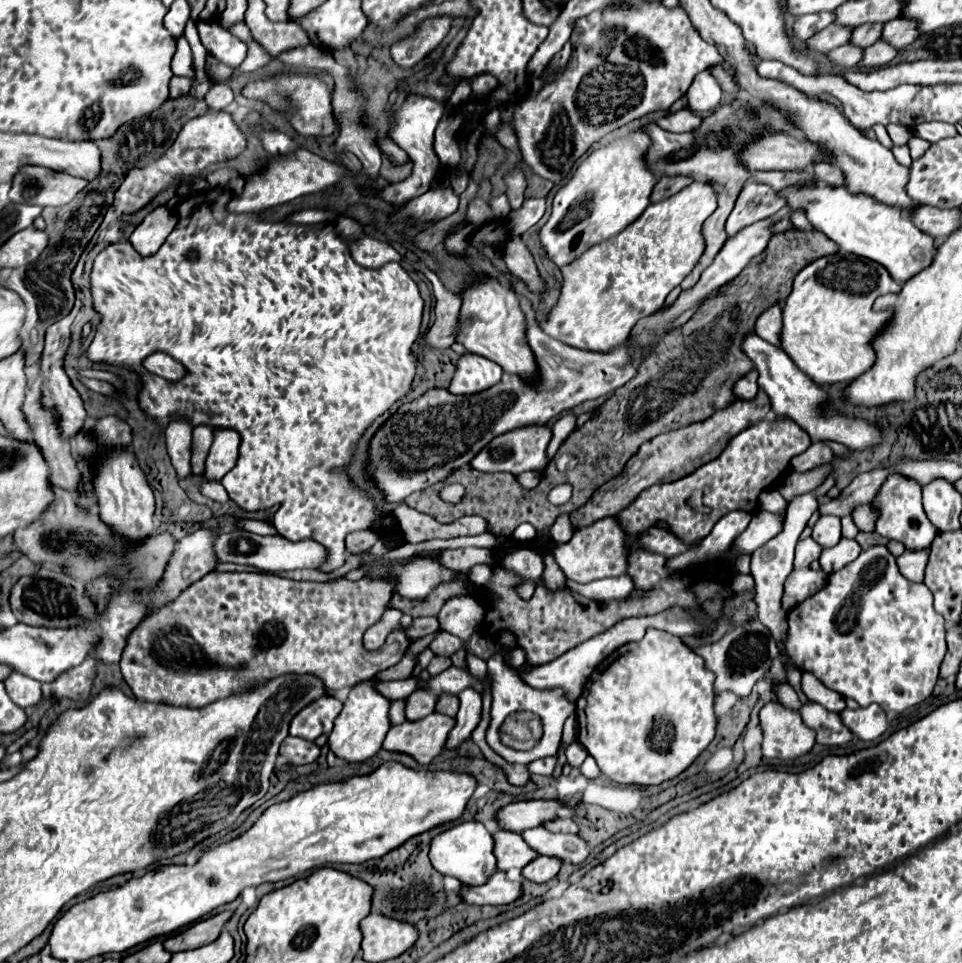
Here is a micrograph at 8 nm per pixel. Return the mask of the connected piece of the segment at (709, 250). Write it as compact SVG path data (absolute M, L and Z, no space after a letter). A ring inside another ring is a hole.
M720 105L714 115L706 115L700 129L692 131L692 133L668 133L662 131L656 123L648 123L642 127L642 131L650 137L650 147L644 155L644 163L648 165L648 169L652 173L658 175L668 175L668 177L676 177L676 175L690 175L694 181L698 183L712 183L716 195L718 195L718 207L712 213L710 219L704 221L702 225L702 235L704 235L704 243L706 249L698 261L698 265L692 269L692 273L682 281L682 289L692 287L698 279L700 273L714 261L716 253L720 251L720 245L724 245L726 241L726 231L724 231L724 223L726 217L730 215L734 201L742 189L742 185L746 183L746 179L750 177L750 173L738 163L736 153L742 149L742 145L750 139L746 139L748 135L754 137L756 133L764 133L764 131L786 131L792 133L796 131L796 127L790 121L784 121L784 117L780 117L780 113L776 113L776 109L768 109L768 105L760 105L756 111L748 111L736 105ZM726 173L728 173L728 195L726 195Z

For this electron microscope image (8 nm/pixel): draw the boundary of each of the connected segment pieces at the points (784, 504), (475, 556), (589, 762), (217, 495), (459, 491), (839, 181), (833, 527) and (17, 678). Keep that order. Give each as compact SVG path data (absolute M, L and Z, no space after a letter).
M766 489L760 493L760 507L768 513L784 517L786 509L788 509L788 501L776 489Z
M464 547L464 549L446 549L444 553L440 553L440 561L444 561L444 565L456 569L456 571L468 571L472 565L478 563L488 563L488 551L486 549L476 549L476 547Z
M588 755L588 757L586 757L586 761L584 761L584 763L582 763L582 767L580 767L580 773L582 773L584 777L588 777L588 779L598 777L600 769L598 769L598 765L596 765L596 761L594 761L594 757L592 757L592 755Z
M202 479L200 493L212 501L218 501L218 503L228 501L228 493L226 493L224 485L220 481L214 481L214 479Z
M452 484L445 486L440 491L440 497L442 500L446 501L447 503L450 503L450 500L457 500L456 503L460 502L460 499L462 499L462 496L464 496L465 489L464 486L461 484Z
M818 163L812 167L815 177L826 185L832 185L833 187L839 187L840 185L846 185L843 173L837 167L827 163Z
M822 515L812 531L812 537L826 549L840 541L840 517L836 515Z
M12 673L10 677L6 677L4 685L6 685L6 691L12 697L12 701L16 705L20 705L22 709L26 709L30 705L36 705L42 697L40 683L30 679L30 677L24 677L20 673Z

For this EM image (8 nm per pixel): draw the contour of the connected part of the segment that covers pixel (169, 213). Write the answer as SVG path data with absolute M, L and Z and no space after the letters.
M158 206L152 213L148 213L130 235L130 243L140 255L154 255L176 227L171 223L172 219L176 219L177 225L178 218L173 214L173 210L164 207L166 206Z

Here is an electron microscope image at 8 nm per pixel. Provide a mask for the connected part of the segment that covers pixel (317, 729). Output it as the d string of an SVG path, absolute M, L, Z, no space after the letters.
M320 697L304 707L290 723L290 735L314 741L332 731L332 723L340 713L342 703L336 697Z

